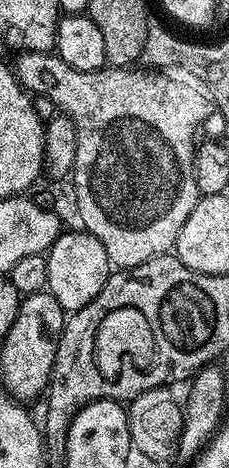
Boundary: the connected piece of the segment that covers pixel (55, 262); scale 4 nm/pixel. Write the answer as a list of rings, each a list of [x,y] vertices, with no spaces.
[[[62,231],[45,256],[47,290],[66,314],[72,314],[87,306],[87,302],[91,302],[91,298],[95,298],[95,294],[103,290],[111,275],[111,265],[107,258],[107,250],[103,250],[103,242],[99,242],[99,238],[95,238],[90,232],[76,231]]]

